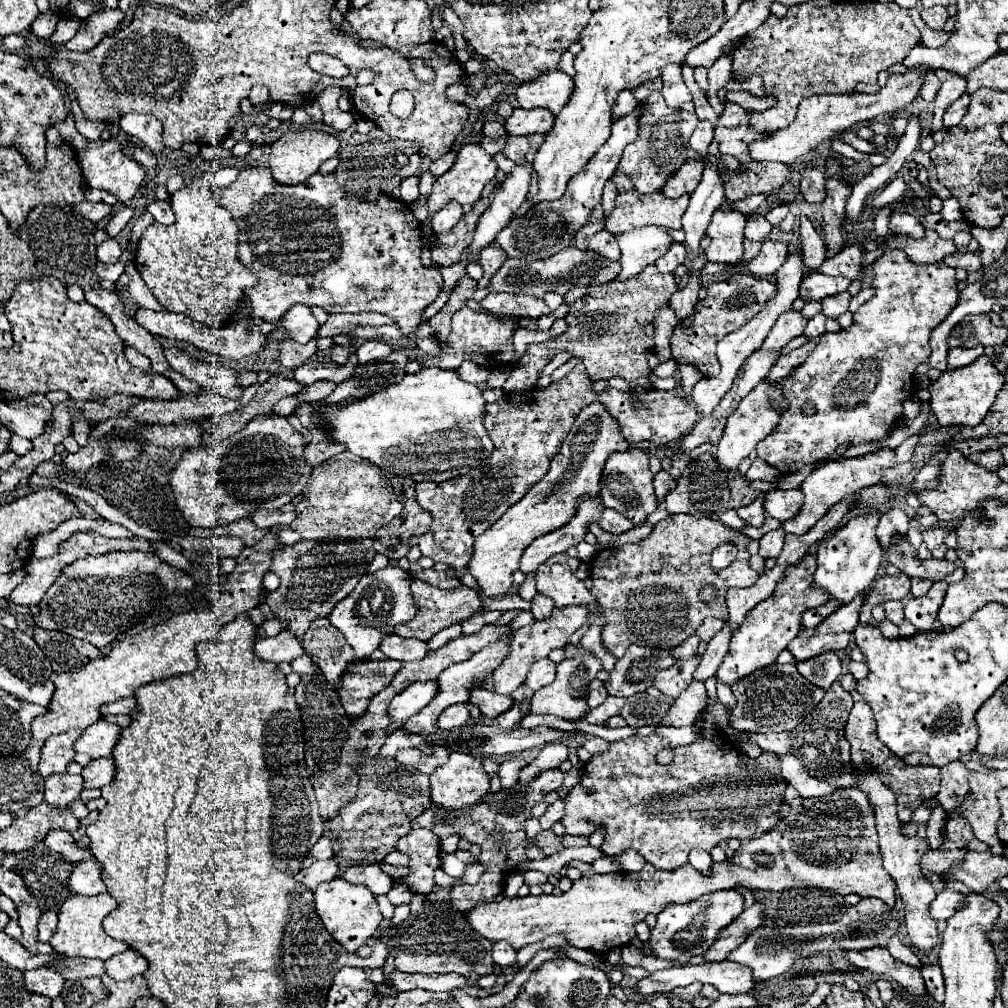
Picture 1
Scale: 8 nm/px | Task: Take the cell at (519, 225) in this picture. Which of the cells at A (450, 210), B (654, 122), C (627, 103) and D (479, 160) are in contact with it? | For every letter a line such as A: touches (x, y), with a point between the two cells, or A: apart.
A: apart
B: touches (632, 141)
C: touches (625, 115)
D: apart

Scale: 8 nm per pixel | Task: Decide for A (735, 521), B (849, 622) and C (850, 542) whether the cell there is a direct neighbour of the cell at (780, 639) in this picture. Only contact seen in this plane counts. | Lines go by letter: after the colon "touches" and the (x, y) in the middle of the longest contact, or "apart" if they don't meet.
A: apart
B: touches (793, 638)
C: touches (813, 574)

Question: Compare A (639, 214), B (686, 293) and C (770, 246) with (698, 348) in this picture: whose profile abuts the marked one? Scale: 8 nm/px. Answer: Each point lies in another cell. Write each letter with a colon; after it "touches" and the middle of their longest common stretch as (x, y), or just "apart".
A: apart
B: touches (690, 318)
C: touches (758, 276)

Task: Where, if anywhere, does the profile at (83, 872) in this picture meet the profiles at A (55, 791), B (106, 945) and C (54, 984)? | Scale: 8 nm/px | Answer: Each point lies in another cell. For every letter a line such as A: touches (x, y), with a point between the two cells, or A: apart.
A: apart
B: touches (88, 895)
C: apart

